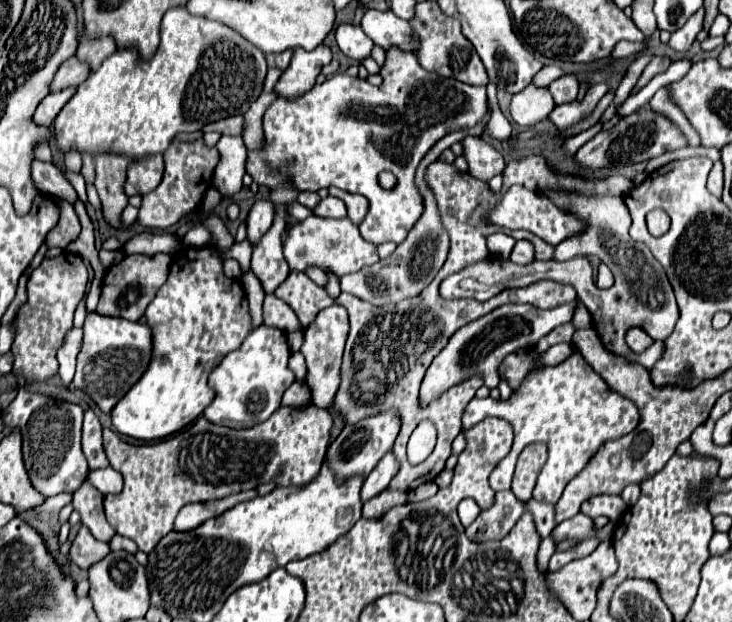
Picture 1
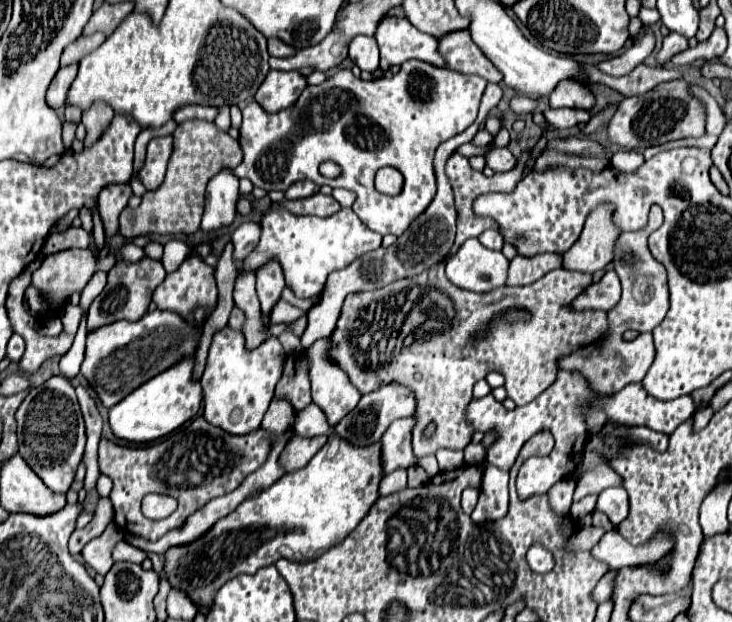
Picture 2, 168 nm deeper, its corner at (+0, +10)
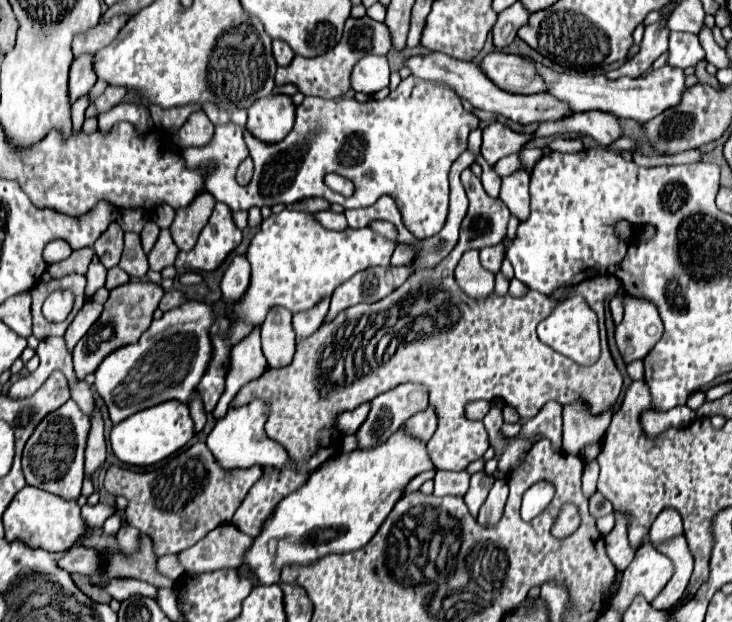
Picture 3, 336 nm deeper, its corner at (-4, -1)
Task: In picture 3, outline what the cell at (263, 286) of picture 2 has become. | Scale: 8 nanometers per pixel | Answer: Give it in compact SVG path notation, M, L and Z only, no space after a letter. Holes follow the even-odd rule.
M274 308L262 324L262 352L270 368L284 368L292 362L296 334L292 328L292 312Z

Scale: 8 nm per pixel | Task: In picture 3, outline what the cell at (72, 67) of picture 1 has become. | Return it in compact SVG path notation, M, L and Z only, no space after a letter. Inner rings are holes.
M114 16L108 22L98 22L96 28L90 28L84 34L76 34L72 42L74 56L78 58L80 54L96 54L100 48L108 46L130 18L132 16Z

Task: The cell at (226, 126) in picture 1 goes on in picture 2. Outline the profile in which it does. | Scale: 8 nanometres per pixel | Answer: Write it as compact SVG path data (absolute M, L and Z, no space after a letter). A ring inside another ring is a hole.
M186 105L184 109L176 111L174 121L182 123L182 121L192 121L192 119L206 119L206 121L214 121L218 115L216 109L212 107L202 107L202 105Z

